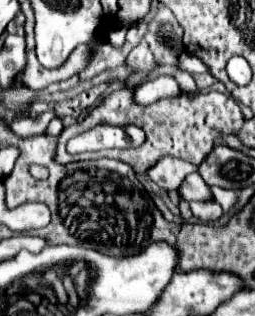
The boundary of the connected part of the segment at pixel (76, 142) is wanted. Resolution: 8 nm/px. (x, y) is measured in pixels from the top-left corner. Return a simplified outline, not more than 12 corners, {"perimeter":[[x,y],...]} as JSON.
{"perimeter":[[113,125],[73,137],[69,153],[129,149],[145,141],[135,125]]}

